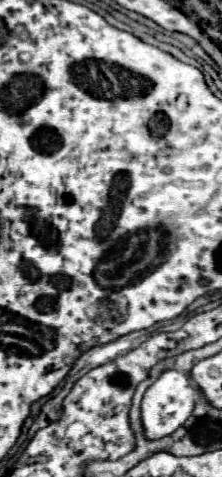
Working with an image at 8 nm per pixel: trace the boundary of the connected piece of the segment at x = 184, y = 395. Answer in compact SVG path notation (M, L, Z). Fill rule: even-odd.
M168 370L164 372L144 394L142 398L142 406L140 406L140 418L142 418L142 428L144 428L144 436L148 440L158 440L164 438L168 434L172 434L178 426L182 426L186 422L186 418L192 414L194 410L194 402L196 402L196 390L190 384L190 378L182 372L176 370Z

